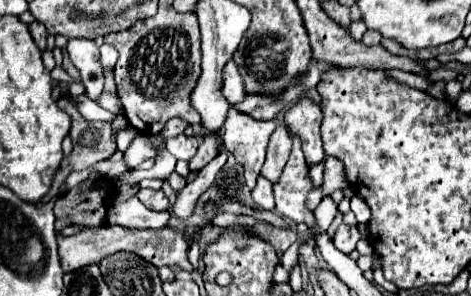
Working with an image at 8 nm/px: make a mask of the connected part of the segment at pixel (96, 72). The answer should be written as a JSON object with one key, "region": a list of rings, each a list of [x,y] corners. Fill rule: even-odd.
{"region":[[[70,39],[68,55],[74,67],[80,71],[80,79],[86,87],[86,95],[90,99],[96,99],[102,93],[102,83],[104,83],[98,45],[88,39]]]}

